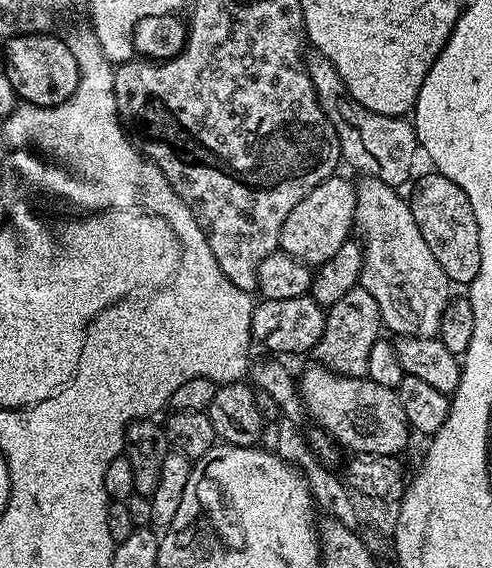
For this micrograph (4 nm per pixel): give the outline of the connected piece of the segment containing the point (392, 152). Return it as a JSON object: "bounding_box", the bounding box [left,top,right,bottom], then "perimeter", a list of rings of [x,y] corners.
{"bounding_box":[304,52,418,187],"perimeter":[[[319,52],[305,53],[304,63],[310,84],[314,84],[318,104],[330,124],[334,124],[334,132],[340,141],[341,159],[349,162],[354,169],[361,170],[361,175],[382,180],[387,186],[403,187],[403,182],[413,177],[412,165],[418,155],[415,125],[404,116],[382,116],[378,112],[370,112],[370,108],[362,108],[362,104],[350,96],[346,84],[342,84],[338,68],[334,68],[332,61]]]}

